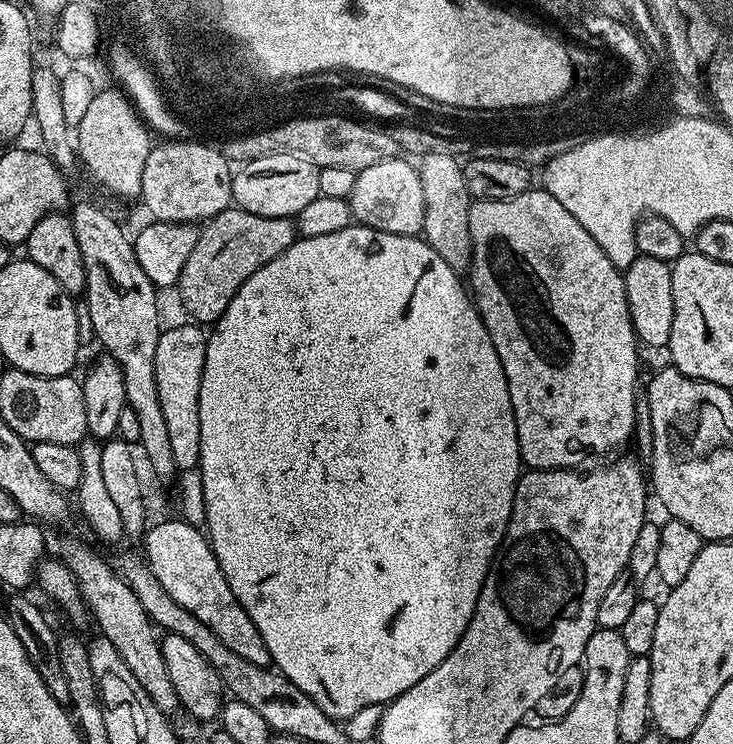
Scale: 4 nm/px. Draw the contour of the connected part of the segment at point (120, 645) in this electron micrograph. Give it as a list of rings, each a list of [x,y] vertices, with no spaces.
[[[60,536],[56,540],[55,555],[74,574],[78,582],[80,597],[89,617],[96,619],[100,627],[99,635],[118,650],[122,662],[126,662],[130,674],[150,694],[150,702],[158,706],[158,710],[165,714],[179,713],[181,711],[178,702],[178,694],[174,690],[174,682],[170,682],[170,670],[166,670],[166,658],[162,658],[160,649],[161,637],[158,629],[152,623],[151,616],[142,610],[142,602],[138,602],[138,594],[130,590],[130,586],[124,581],[115,567],[112,568],[91,548],[83,544],[76,536]]]

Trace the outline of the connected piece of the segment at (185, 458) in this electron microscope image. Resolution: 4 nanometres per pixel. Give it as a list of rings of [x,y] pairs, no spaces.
[[[187,323],[180,324],[177,328],[165,327],[158,338],[158,351],[154,353],[154,378],[158,382],[158,402],[162,402],[166,431],[170,433],[170,447],[177,469],[180,470],[195,469],[200,462],[202,430],[198,422],[198,394],[202,386],[202,370],[206,362],[208,345],[205,329],[195,323]]]

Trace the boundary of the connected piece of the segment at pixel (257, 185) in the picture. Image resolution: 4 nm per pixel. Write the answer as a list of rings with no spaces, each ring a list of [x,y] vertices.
[[[270,154],[266,158],[254,158],[241,163],[232,173],[232,204],[246,210],[250,214],[258,214],[266,218],[295,218],[300,215],[314,198],[320,196],[318,190],[318,174],[320,169],[315,168],[306,158],[298,158],[294,154]]]

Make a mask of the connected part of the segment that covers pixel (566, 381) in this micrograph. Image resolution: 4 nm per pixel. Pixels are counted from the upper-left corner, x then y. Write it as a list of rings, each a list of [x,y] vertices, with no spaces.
[[[529,190],[518,194],[514,198],[506,198],[505,200],[476,200],[469,210],[469,230],[472,239],[472,262],[470,267],[470,275],[472,274],[472,284],[470,283],[470,292],[474,297],[474,307],[480,312],[480,320],[486,326],[486,330],[490,334],[490,342],[494,342],[494,350],[498,350],[498,358],[502,362],[502,370],[506,374],[506,382],[510,390],[510,402],[514,410],[514,418],[516,419],[516,429],[518,430],[518,446],[520,447],[521,461],[529,469],[539,470],[542,468],[567,468],[576,470],[581,467],[580,464],[587,456],[604,456],[607,452],[612,452],[615,448],[620,448],[624,443],[626,445],[633,439],[635,430],[634,424],[634,408],[635,400],[638,397],[636,391],[636,383],[640,380],[640,352],[638,341],[636,339],[636,331],[632,325],[630,318],[630,306],[626,298],[626,286],[624,285],[624,274],[621,269],[614,266],[614,262],[610,262],[610,258],[606,258],[606,254],[602,254],[602,246],[598,246],[598,242],[594,242],[594,238],[590,238],[590,234],[586,234],[586,229],[578,222],[578,218],[574,218],[574,214],[570,214],[570,210],[566,210],[566,206],[562,206],[562,202],[558,202],[558,198],[554,198],[549,192],[543,190]]]

